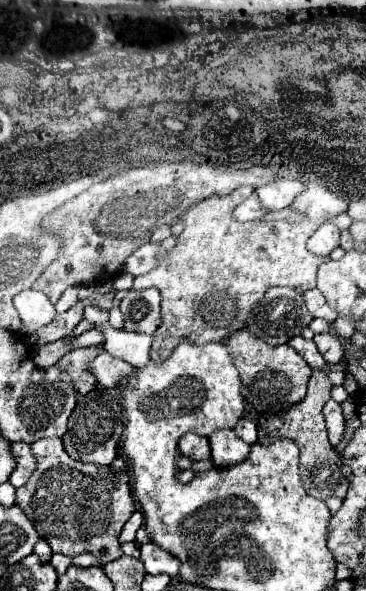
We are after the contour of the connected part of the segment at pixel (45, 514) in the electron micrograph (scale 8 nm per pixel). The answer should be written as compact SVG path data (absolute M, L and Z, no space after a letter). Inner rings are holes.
M44 438L32 444L32 452L38 460L38 468L34 470L34 474L30 476L30 480L16 490L16 504L24 510L24 514L30 518L30 522L34 524L36 532L40 534L40 538L44 538L52 552L60 552L66 556L74 556L74 554L82 554L82 552L90 552L102 566L120 558L122 550L120 550L120 542L118 536L124 528L124 524L128 522L128 518L134 514L136 506L132 500L132 492L130 492L130 474L128 470L112 470L110 466L100 468L98 464L84 464L80 460L74 460L66 454L64 446L62 446L62 438ZM84 480L92 480L92 484L86 484ZM86 510L92 510L92 514L88 518L92 518L92 522L86 518Z

